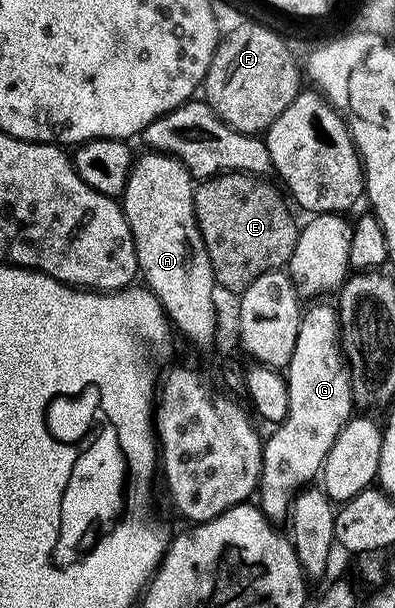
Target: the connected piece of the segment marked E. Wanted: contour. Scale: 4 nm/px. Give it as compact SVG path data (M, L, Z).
M228 171L212 178L204 179L196 185L194 212L206 251L209 253L210 266L216 285L240 294L245 288L267 271L284 267L291 259L299 235L299 224L295 222L286 202L278 190L258 175L244 174L242 171Z

